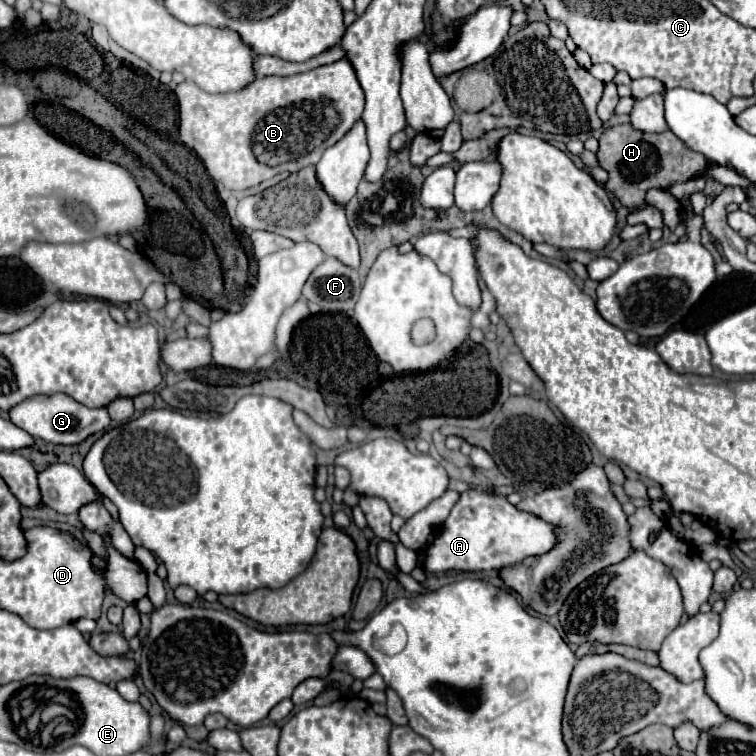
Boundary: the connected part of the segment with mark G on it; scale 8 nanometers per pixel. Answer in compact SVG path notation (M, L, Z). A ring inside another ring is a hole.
M57 393L51 397L39 395L33 399L27 399L27 401L19 403L17 407L13 407L9 411L9 417L13 423L17 423L17 427L31 431L33 437L41 437L41 439L47 439L47 443L59 443L59 445L77 445L77 443L85 441L89 435L105 431L111 423L107 409L85 407L65 393Z

